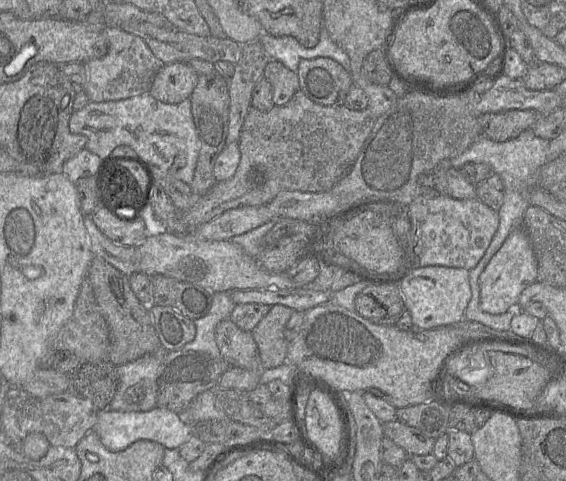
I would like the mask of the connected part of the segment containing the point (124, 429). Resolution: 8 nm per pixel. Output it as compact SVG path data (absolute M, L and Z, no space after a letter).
M159 406L145 412L98 411L94 431L102 444L113 452L123 451L138 440L153 441L166 449L179 449L192 436L191 426L179 414Z

